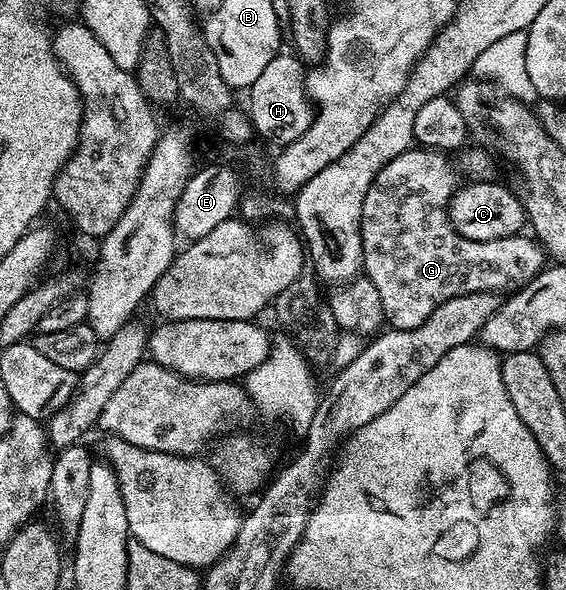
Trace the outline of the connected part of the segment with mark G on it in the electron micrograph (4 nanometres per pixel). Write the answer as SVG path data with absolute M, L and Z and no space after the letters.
M414 148L403 152L399 156L395 156L395 160L391 160L379 172L379 176L375 176L375 180L371 184L371 188L365 197L363 204L363 216L361 217L361 243L363 244L363 263L364 277L369 278L375 287L379 290L379 295L383 300L383 312L385 313L385 322L395 330L411 330L419 328L425 320L433 312L435 308L439 308L439 304L443 304L447 300L451 300L457 296L467 296L473 292L487 292L488 294L497 294L501 290L505 292L513 292L520 287L526 286L534 276L540 274L547 265L547 251L540 242L532 237L518 236L516 238L500 238L499 240L471 240L467 236L463 236L453 227L453 221L450 218L449 205L454 194L459 189L459 181L457 182L458 167L455 165L448 153L439 150L430 150L428 148Z

